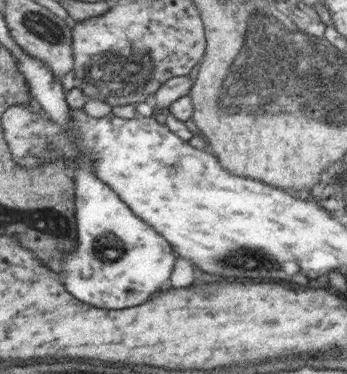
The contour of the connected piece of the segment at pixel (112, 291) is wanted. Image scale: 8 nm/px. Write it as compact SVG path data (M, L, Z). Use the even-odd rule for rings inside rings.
M81 157L79 162L68 164L75 182L75 220L77 220L77 247L65 253L62 258L63 284L71 296L81 302L87 302L97 308L117 310L117 308L131 308L145 302L153 292L161 290L171 276L175 254L171 244L155 232L149 224L139 220L127 204L119 200L119 196L103 184L93 172L95 158Z

